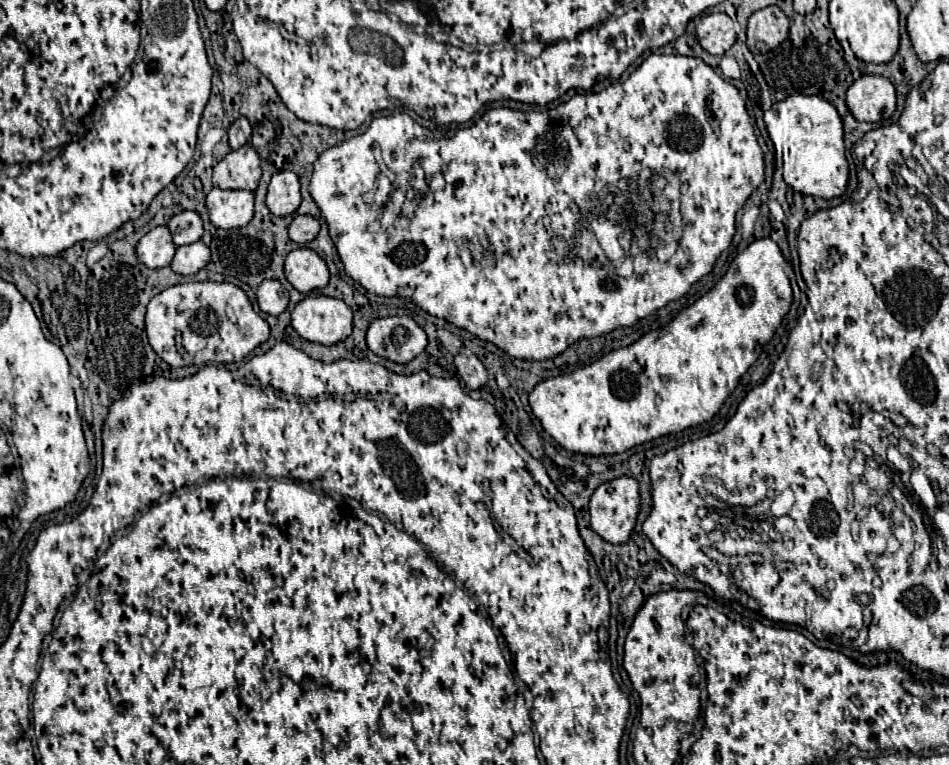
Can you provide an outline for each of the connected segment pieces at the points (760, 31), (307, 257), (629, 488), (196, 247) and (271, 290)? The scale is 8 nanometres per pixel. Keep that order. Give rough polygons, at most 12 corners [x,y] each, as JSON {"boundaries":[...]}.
{"boundaries":[[[767,6],[749,18],[747,48],[763,54],[789,36],[789,18]],[[309,248],[289,252],[285,278],[309,294],[329,284],[329,270]],[[629,476],[601,484],[590,525],[611,544],[627,542],[641,498]],[[203,242],[179,246],[171,262],[177,274],[197,274],[211,252]],[[265,280],[257,290],[261,312],[279,316],[289,292],[279,280]]]}

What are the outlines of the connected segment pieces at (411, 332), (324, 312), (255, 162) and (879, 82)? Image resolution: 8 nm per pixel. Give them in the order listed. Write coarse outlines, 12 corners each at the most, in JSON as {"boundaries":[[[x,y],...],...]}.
{"boundaries":[[[411,316],[377,318],[367,346],[407,364],[427,346]],[[307,296],[291,326],[331,346],[351,334],[353,312],[329,296]],[[251,144],[213,168],[213,186],[255,190],[261,160]],[[865,74],[847,90],[859,122],[879,122],[897,108],[895,86]]]}

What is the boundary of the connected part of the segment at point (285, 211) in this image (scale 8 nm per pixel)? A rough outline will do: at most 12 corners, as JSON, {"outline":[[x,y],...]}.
{"outline":[[277,172],[267,188],[273,216],[289,216],[301,204],[299,178]]}

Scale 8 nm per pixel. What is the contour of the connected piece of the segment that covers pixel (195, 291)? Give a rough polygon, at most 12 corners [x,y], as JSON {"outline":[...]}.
{"outline":[[187,282],[147,304],[169,366],[241,362],[269,324],[239,286]]}

